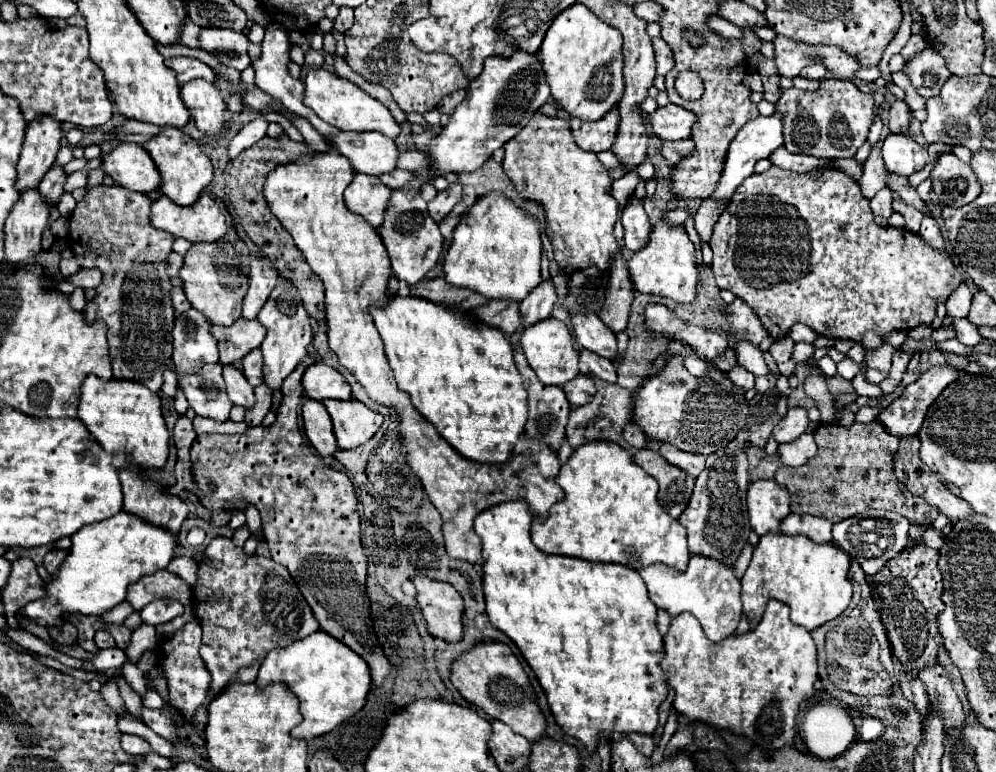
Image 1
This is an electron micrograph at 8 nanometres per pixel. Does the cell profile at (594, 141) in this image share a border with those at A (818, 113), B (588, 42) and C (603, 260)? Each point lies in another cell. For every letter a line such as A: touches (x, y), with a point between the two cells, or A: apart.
A: apart
B: touches (592, 120)
C: touches (575, 141)

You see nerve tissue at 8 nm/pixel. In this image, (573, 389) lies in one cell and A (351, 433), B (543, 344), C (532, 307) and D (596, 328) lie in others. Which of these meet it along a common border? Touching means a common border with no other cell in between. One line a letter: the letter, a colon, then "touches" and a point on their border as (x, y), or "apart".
A: apart
B: touches (572, 379)
C: apart
D: apart

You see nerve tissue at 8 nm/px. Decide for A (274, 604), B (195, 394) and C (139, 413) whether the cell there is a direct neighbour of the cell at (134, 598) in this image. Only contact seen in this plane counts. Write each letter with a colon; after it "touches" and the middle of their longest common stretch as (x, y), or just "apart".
A: touches (191, 596)
B: apart
C: apart

